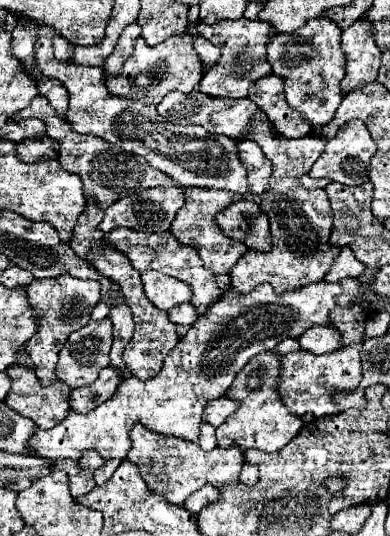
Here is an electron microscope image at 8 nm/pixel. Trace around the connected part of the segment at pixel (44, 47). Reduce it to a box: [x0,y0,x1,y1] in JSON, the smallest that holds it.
[35,26,247,194]

